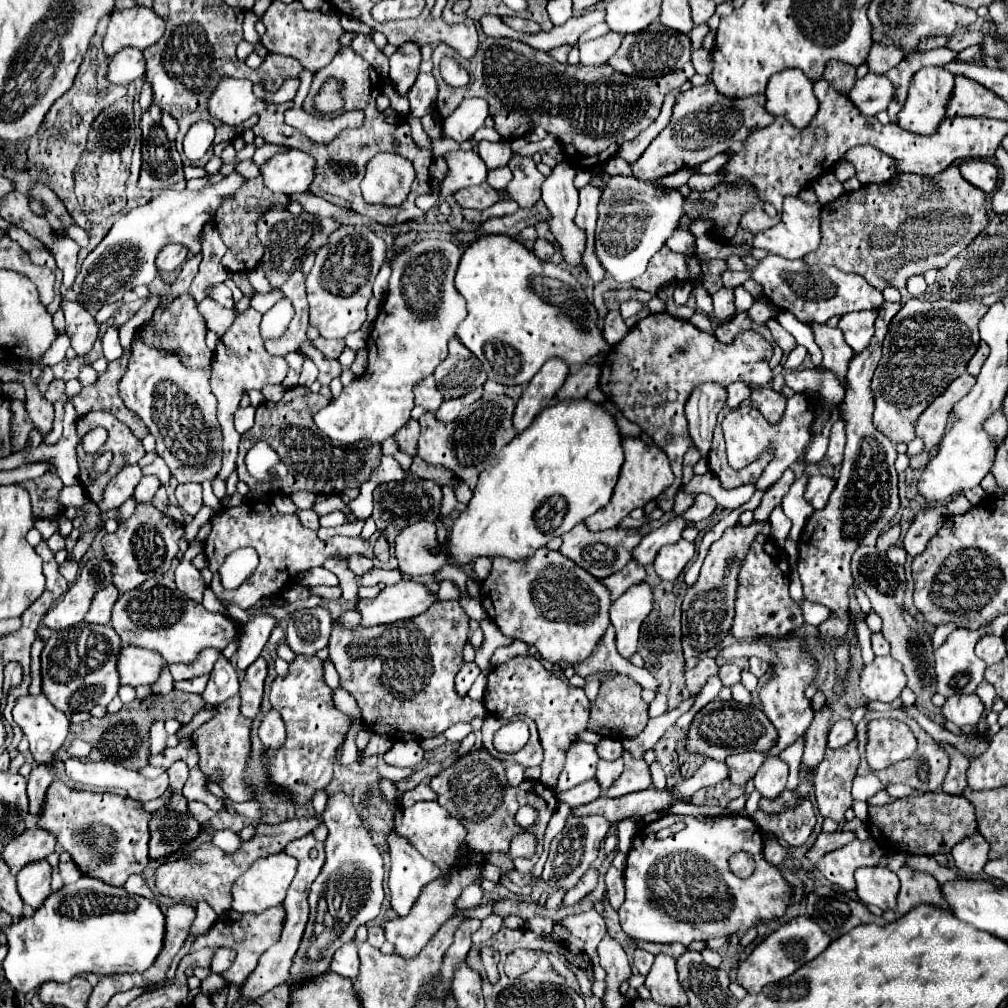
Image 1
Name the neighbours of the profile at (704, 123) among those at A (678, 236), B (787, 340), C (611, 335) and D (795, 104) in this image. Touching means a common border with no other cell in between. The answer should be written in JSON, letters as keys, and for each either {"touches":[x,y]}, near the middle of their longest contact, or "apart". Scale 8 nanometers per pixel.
{"A":"apart","B":"apart","C":"apart","D":{"touches":[766,109]}}

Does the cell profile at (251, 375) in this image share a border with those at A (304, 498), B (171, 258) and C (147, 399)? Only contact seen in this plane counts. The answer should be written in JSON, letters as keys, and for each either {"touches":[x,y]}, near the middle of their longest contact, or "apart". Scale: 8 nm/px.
{"A":"apart","B":"apart","C":{"touches":[216,420]}}

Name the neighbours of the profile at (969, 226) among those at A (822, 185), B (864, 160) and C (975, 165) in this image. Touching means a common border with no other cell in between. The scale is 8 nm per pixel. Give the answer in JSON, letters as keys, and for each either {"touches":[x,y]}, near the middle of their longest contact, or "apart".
{"A":{"touches":[833,200]},"B":{"touches":[879,183]},"C":{"touches":[970,182]}}

